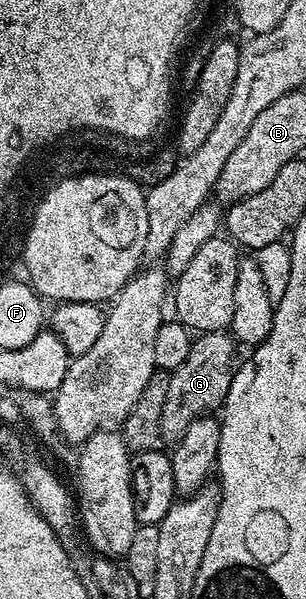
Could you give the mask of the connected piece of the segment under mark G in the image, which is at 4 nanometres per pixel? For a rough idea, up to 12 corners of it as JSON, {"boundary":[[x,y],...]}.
{"boundary":[[233,334],[194,339],[170,372],[163,440],[176,441],[225,403],[236,370]]}

